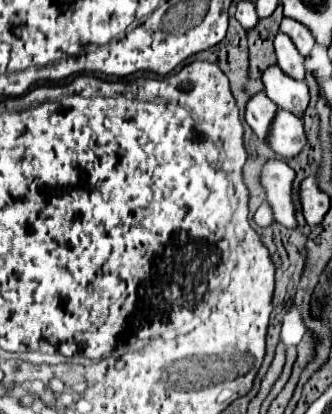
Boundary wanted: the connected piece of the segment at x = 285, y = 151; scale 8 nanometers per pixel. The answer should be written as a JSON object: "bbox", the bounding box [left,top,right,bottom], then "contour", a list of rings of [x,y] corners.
{"bbox":[266,110,306,158],"contour":[[[276,110],[270,132],[266,136],[266,144],[282,158],[296,156],[306,144],[302,120],[286,110]]]}

